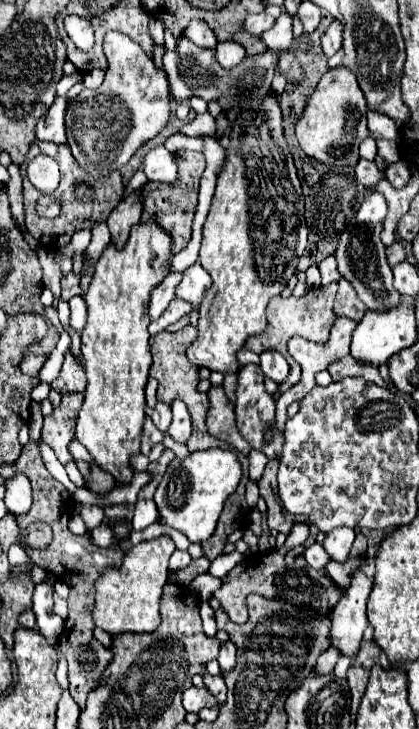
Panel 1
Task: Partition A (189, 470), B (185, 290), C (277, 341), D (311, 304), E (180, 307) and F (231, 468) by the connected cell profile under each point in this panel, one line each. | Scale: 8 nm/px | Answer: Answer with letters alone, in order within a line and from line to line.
A F
B
C D
E

